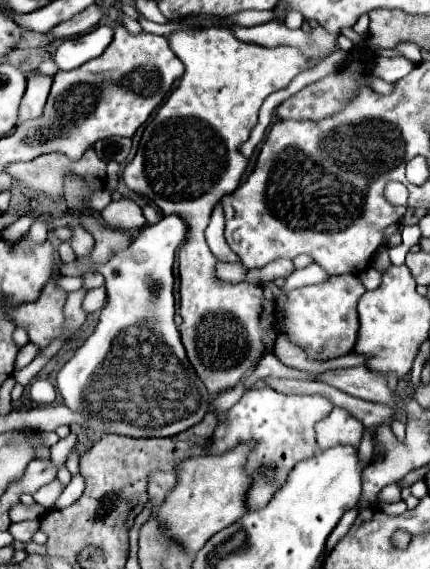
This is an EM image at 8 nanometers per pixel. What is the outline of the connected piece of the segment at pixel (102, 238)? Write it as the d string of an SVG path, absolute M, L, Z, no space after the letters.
M84 215L82 217L82 223L94 235L94 239L96 239L94 251L88 257L82 257L80 259L84 263L106 263L116 251L122 251L122 249L126 249L130 245L128 233L118 231L118 229L110 229L110 227L104 227L104 225L100 225L90 215Z

